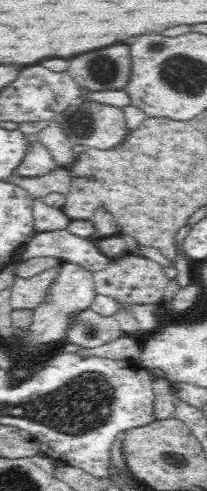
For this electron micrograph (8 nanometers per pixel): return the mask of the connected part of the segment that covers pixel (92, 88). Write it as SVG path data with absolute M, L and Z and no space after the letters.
M114 44L70 58L66 72L85 93L125 91L131 64L130 46Z

